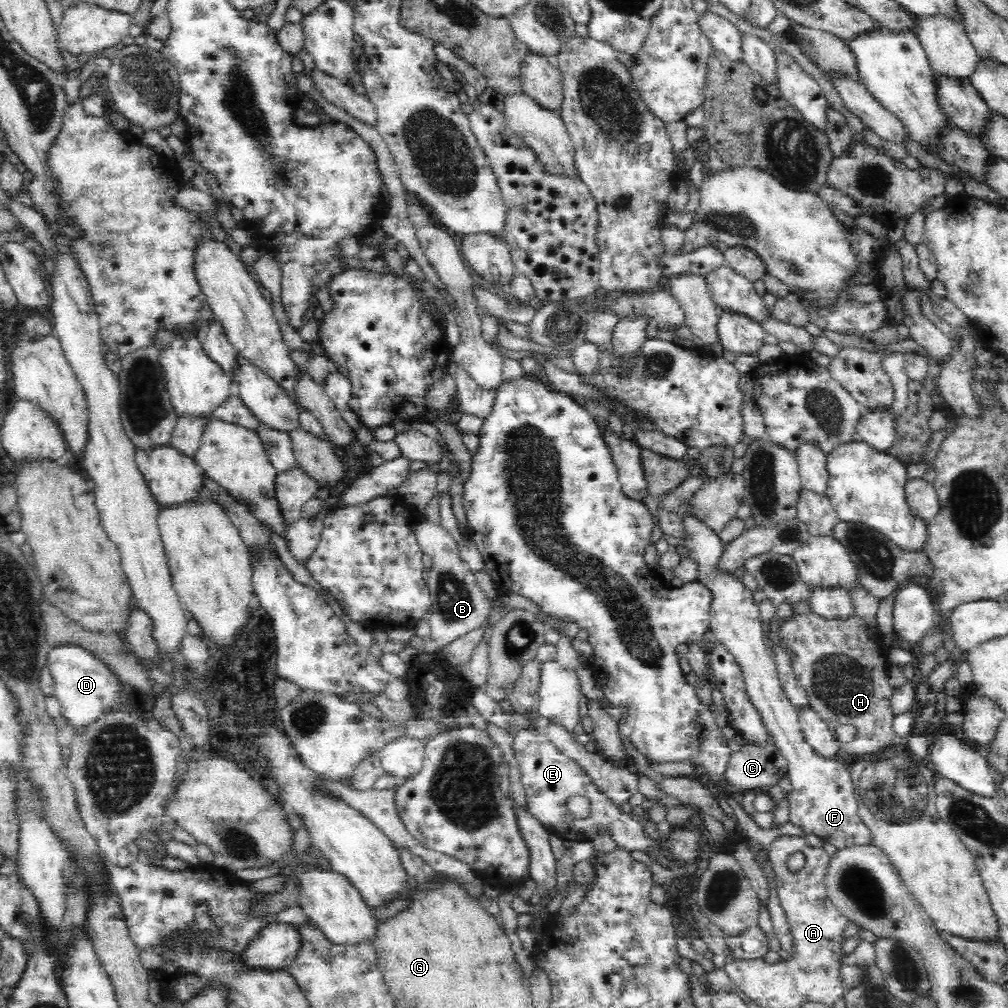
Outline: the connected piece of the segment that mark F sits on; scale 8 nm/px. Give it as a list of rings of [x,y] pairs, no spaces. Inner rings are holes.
[[[678,498],[679,508],[674,511],[680,518],[677,551],[696,565],[696,581],[710,591],[710,630],[715,641],[720,641],[735,656],[743,670],[750,700],[762,714],[762,721],[770,731],[776,748],[788,761],[787,779],[792,786],[788,795],[788,822],[798,826],[805,834],[816,834],[837,849],[871,844],[870,829],[860,820],[856,810],[858,797],[848,767],[835,760],[821,759],[805,742],[799,726],[799,714],[789,704],[777,668],[762,641],[759,605],[754,602],[754,592],[742,583],[742,577],[738,579],[733,572],[721,567],[725,544],[715,530],[696,516],[690,501],[690,498]]]

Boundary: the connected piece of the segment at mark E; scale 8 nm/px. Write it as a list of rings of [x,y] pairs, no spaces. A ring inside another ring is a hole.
[[[522,730],[514,735],[515,758],[520,765],[522,784],[526,795],[527,807],[530,812],[549,830],[550,834],[557,835],[567,841],[591,842],[596,836],[596,830],[602,826],[614,824],[614,838],[618,848],[650,853],[649,838],[636,826],[636,817],[620,811],[618,805],[607,796],[604,796],[584,773],[584,770],[568,758],[549,740],[546,733]],[[582,796],[590,803],[588,818],[576,818],[568,812],[568,798]]]

